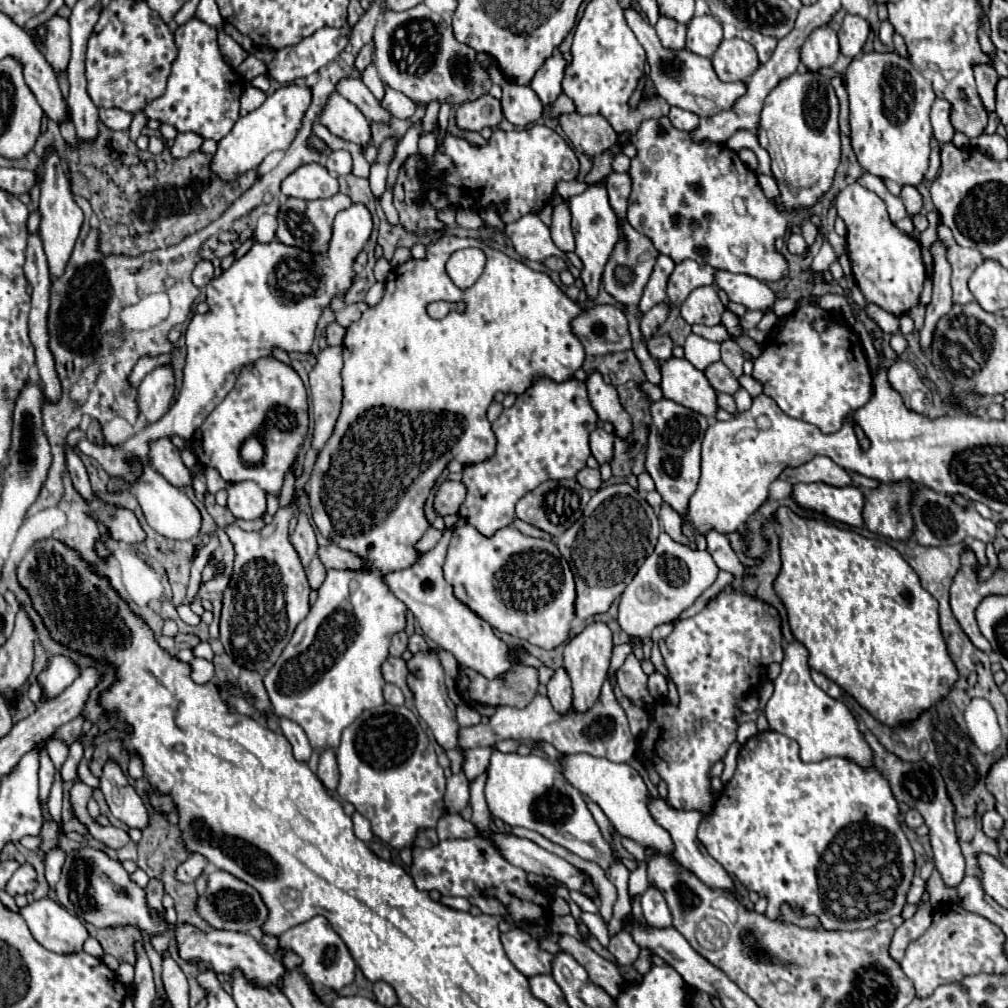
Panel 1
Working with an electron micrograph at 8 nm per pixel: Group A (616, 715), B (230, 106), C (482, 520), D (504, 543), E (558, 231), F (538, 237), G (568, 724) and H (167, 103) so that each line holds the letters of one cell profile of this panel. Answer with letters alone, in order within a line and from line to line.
A G
B H
C
D
E
F

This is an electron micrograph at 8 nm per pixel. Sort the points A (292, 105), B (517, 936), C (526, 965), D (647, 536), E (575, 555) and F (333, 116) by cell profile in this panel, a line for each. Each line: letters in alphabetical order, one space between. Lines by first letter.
A
B C
D E
F

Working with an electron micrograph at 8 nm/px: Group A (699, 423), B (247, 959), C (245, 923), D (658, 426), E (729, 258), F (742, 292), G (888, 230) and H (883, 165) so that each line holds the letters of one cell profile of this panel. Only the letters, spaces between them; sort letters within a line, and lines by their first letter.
A D
B
C
E
F
G
H

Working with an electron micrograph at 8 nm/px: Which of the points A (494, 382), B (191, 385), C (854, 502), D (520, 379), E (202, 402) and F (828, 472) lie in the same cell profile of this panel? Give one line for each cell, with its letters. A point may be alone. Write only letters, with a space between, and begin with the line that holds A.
A D
B E
C
F

